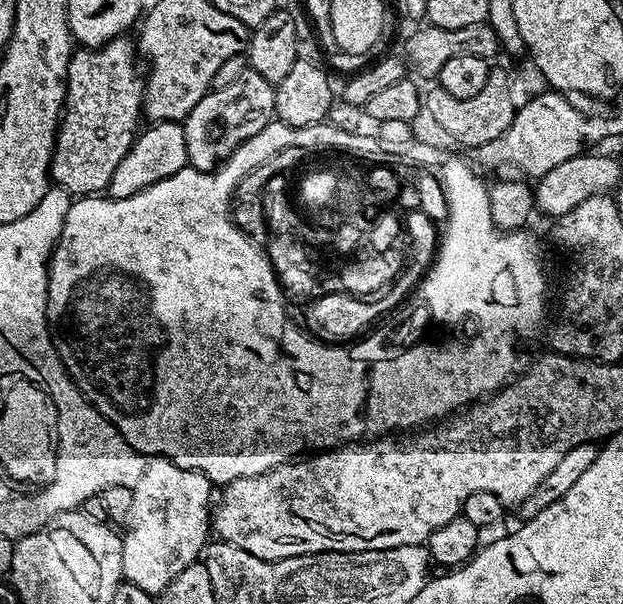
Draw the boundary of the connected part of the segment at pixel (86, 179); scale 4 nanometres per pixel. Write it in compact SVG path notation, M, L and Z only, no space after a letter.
M118 38L112 40L109 44L103 45L100 50L77 50L69 57L69 82L65 89L65 107L57 130L57 143L53 145L51 180L56 187L66 188L69 193L76 194L78 197L101 194L108 189L111 174L115 174L115 166L119 166L119 162L123 162L123 154L127 154L127 150L138 135L137 119L140 121L143 116L143 80L140 75L137 77L137 68L133 65L133 52L135 56L134 41L132 44L129 38Z

